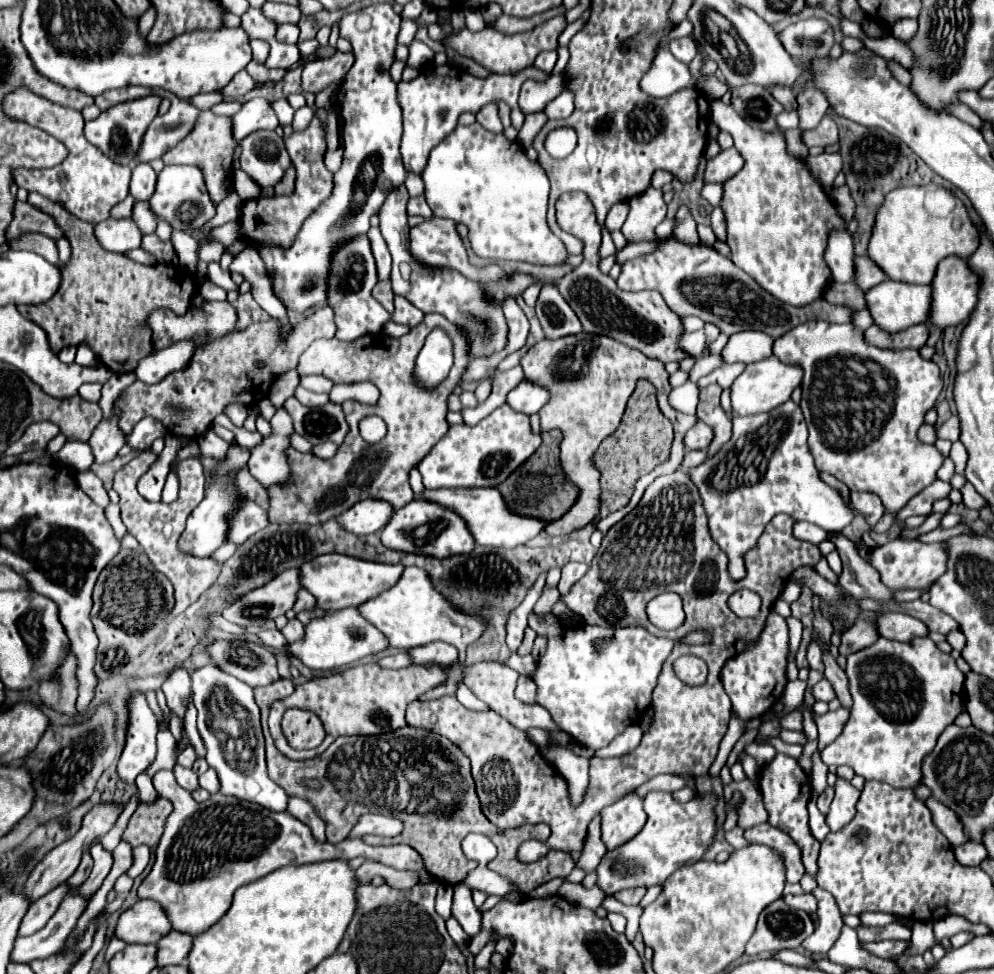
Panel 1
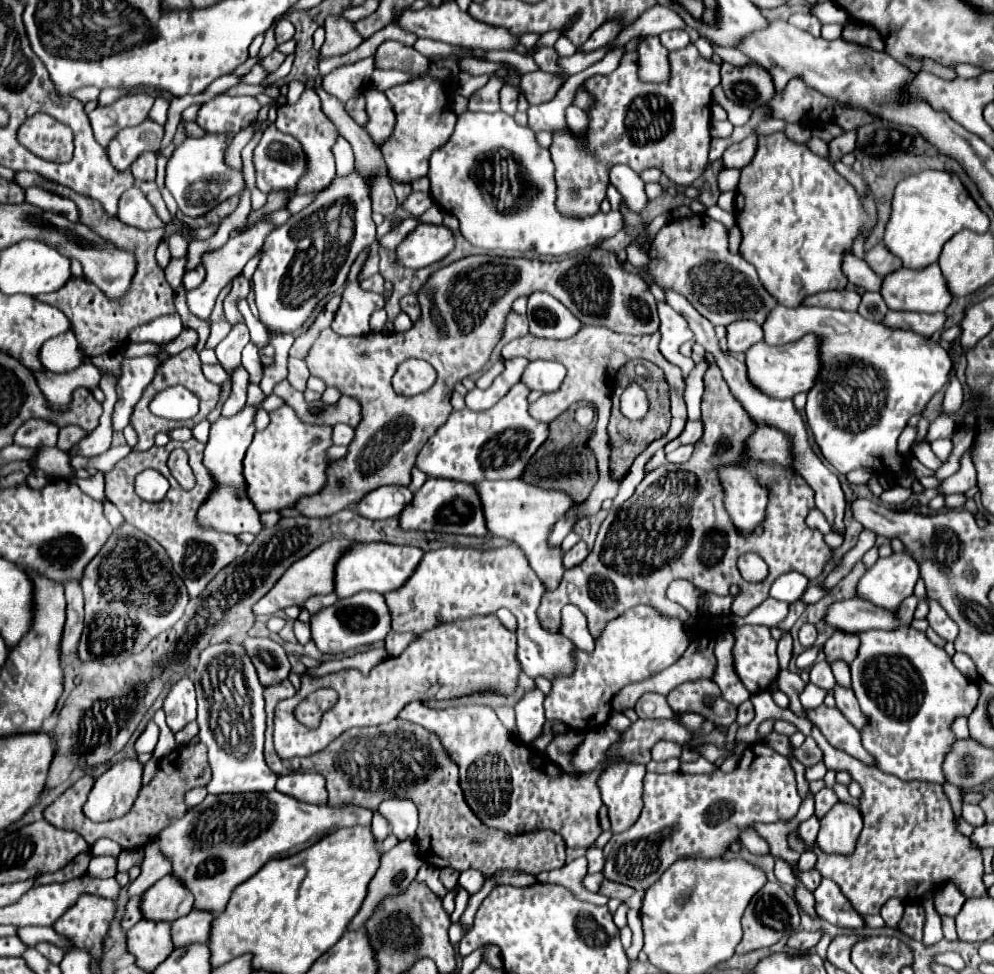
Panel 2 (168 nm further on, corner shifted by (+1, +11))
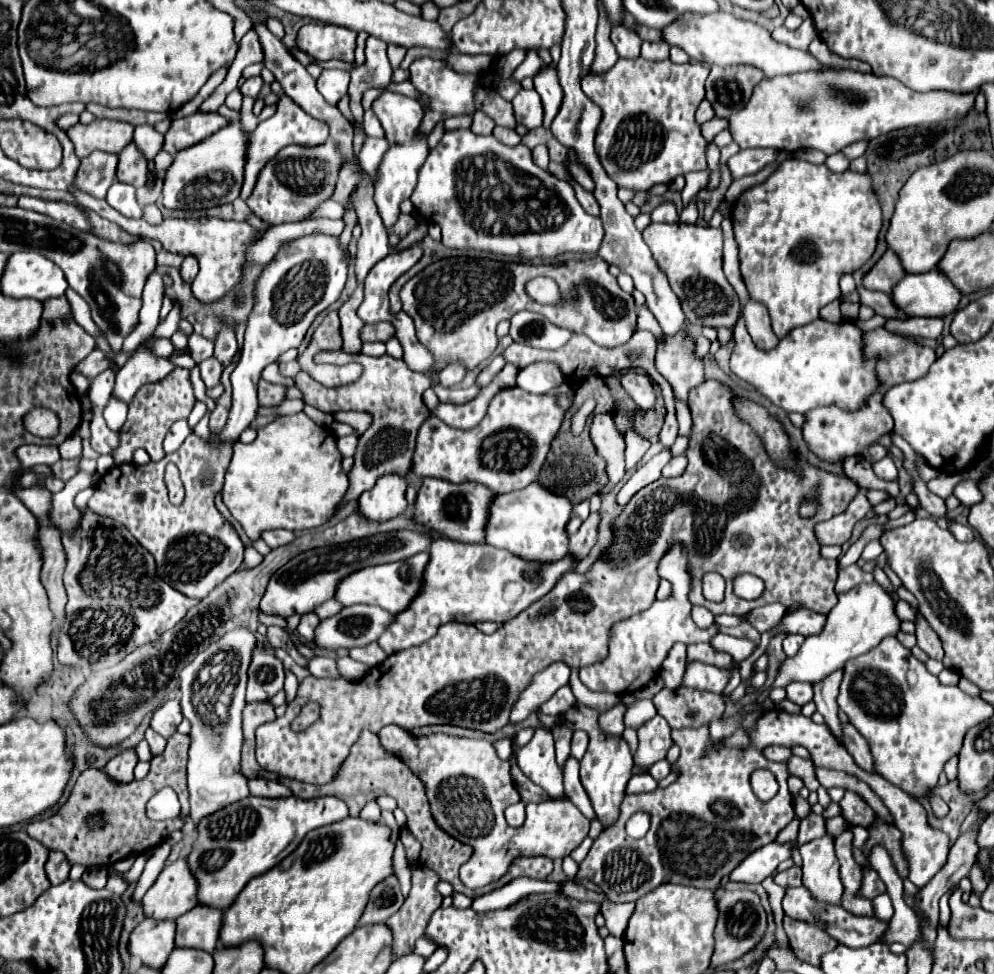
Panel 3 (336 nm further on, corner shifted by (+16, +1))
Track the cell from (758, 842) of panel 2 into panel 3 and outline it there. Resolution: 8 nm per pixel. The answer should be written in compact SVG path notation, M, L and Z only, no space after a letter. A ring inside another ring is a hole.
M768 843L748 855L730 875L730 881L740 881L740 883L762 883L766 877L772 875L772 871L786 859L790 859L790 849L796 843Z

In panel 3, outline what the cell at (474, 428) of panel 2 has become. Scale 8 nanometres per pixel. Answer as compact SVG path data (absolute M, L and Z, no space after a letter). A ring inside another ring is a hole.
M510 387L504 391L498 391L492 401L488 403L484 419L468 431L452 429L446 423L442 423L438 417L430 417L422 423L416 439L416 451L414 451L414 473L420 477L438 477L452 483L466 483L476 481L492 489L494 493L508 493L518 491L534 483L544 467L546 455L550 451L552 439L556 437L560 425L564 419L564 409L558 405L556 395L532 395L528 391L518 391L518 387Z

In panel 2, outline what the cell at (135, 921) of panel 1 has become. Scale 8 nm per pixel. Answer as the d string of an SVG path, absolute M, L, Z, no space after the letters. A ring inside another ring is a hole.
M165 875L141 895L139 905L143 919L175 921L193 909L193 897L173 875Z

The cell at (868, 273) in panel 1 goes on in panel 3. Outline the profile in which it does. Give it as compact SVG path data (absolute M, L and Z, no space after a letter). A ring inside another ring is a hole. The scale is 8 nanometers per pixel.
M888 249L884 253L884 257L874 265L874 269L864 277L864 287L868 287L870 291L884 291L884 293L892 293L892 287L906 275L898 255Z

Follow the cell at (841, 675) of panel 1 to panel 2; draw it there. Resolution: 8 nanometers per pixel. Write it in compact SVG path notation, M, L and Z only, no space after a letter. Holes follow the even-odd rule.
M837 685L837 687L835 687L835 699L837 699L839 711L847 717L847 721L849 721L853 727L861 729L861 727L867 723L867 719L863 717L863 713L861 713L861 709L859 709L859 703L857 703L855 693L853 693L851 687Z

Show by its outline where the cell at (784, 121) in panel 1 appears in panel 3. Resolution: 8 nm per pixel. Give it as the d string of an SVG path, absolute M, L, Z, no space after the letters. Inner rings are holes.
M824 69L824 71L800 71L792 75L780 75L772 79L762 79L742 111L730 117L732 139L740 149L764 149L772 147L776 151L800 151L800 149L818 149L826 155L838 153L844 147L856 141L870 141L890 131L902 127L916 127L924 123L934 123L942 119L958 119L968 113L974 105L974 93L948 93L948 91L930 91L918 93L902 85L892 77L876 77L872 73L860 73L852 69Z

